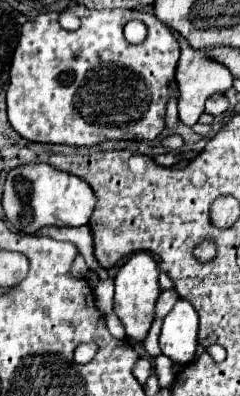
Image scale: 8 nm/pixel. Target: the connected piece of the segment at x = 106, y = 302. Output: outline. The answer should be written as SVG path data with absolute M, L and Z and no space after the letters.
M112 278L100 280L98 286L94 288L94 296L96 296L96 306L98 310L106 316L112 312L112 298L114 298L114 282Z

